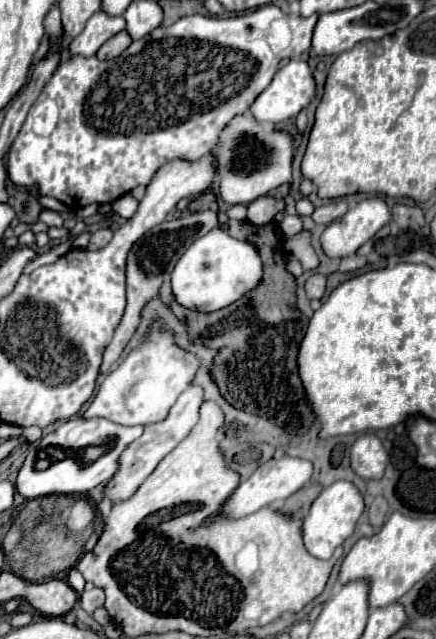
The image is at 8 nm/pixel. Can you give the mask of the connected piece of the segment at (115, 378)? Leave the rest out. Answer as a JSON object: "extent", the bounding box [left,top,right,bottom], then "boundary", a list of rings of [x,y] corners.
{"extent":[84,328,196,426],"boundary":[[[154,328],[144,344],[128,354],[128,358],[112,370],[98,388],[92,404],[84,412],[84,418],[104,416],[116,424],[136,426],[136,424],[150,424],[166,418],[170,406],[176,402],[180,392],[190,386],[190,380],[196,374],[196,358],[178,346],[174,346],[168,334],[160,334]]]}

